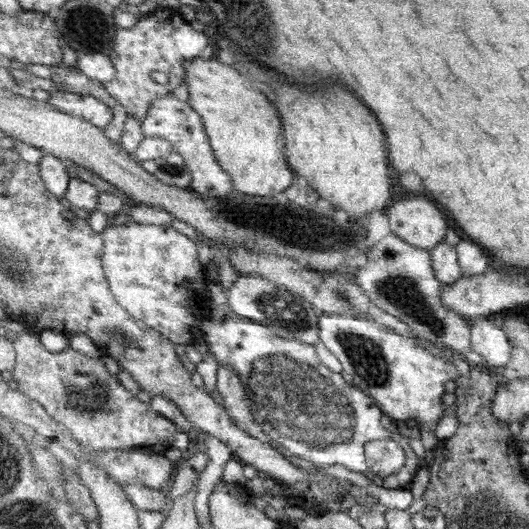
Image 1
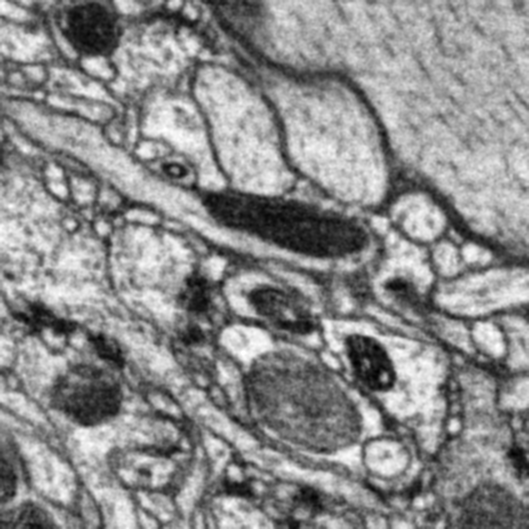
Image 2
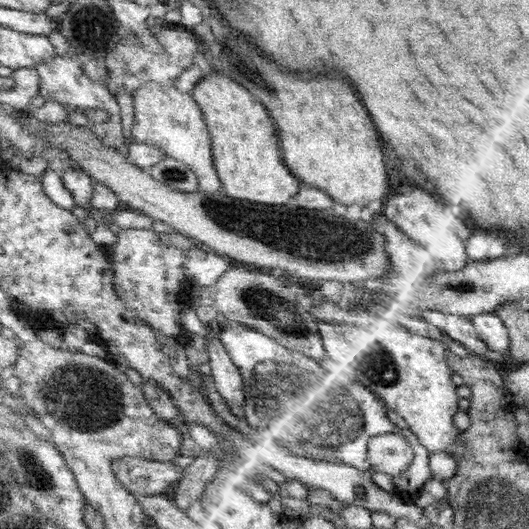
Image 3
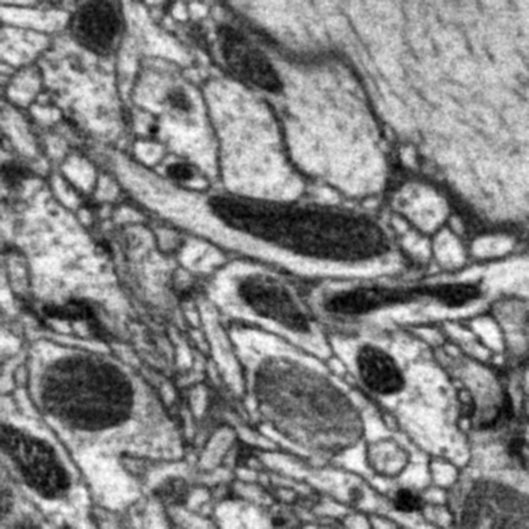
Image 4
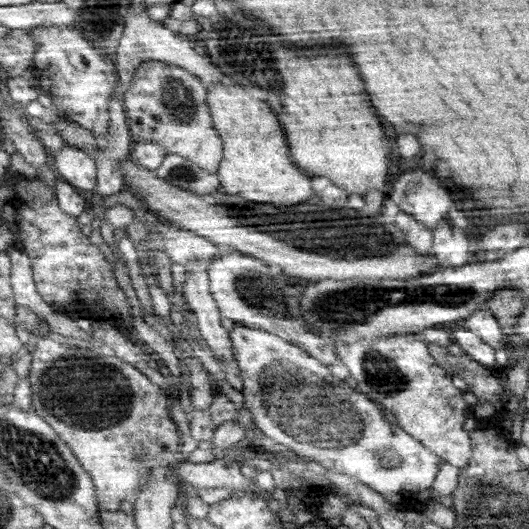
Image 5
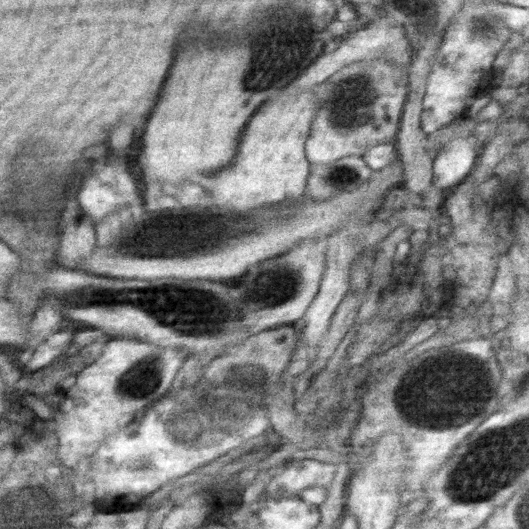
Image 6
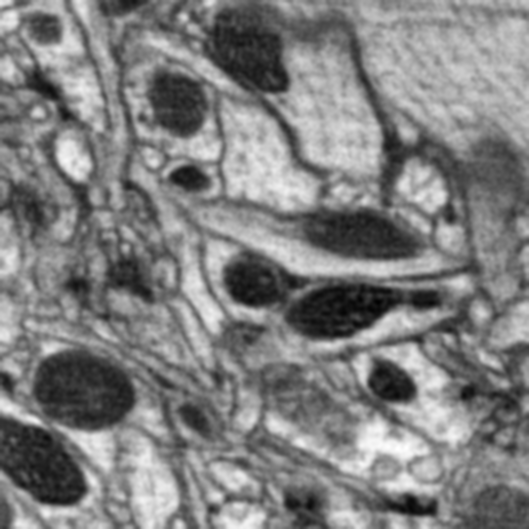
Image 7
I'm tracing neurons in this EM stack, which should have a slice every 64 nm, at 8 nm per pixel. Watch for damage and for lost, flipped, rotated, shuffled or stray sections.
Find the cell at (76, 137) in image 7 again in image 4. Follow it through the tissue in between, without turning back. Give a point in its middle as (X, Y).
(81, 171)

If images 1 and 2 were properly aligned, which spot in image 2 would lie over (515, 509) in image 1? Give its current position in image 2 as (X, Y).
(515, 509)

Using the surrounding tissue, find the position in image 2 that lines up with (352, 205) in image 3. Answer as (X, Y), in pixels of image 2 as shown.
(355, 201)

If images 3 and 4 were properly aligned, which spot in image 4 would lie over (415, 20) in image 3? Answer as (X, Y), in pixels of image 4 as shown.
(418, 16)

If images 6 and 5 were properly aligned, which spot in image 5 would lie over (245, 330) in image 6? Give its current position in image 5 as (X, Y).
(283, 330)

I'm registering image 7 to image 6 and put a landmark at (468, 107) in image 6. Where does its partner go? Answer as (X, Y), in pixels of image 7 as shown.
(60, 107)

